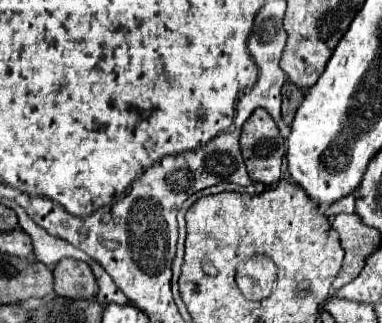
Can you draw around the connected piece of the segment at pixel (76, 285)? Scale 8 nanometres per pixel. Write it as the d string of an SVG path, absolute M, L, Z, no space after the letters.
M63 258L55 270L55 292L65 298L95 298L97 296L97 280L89 268L89 264Z

